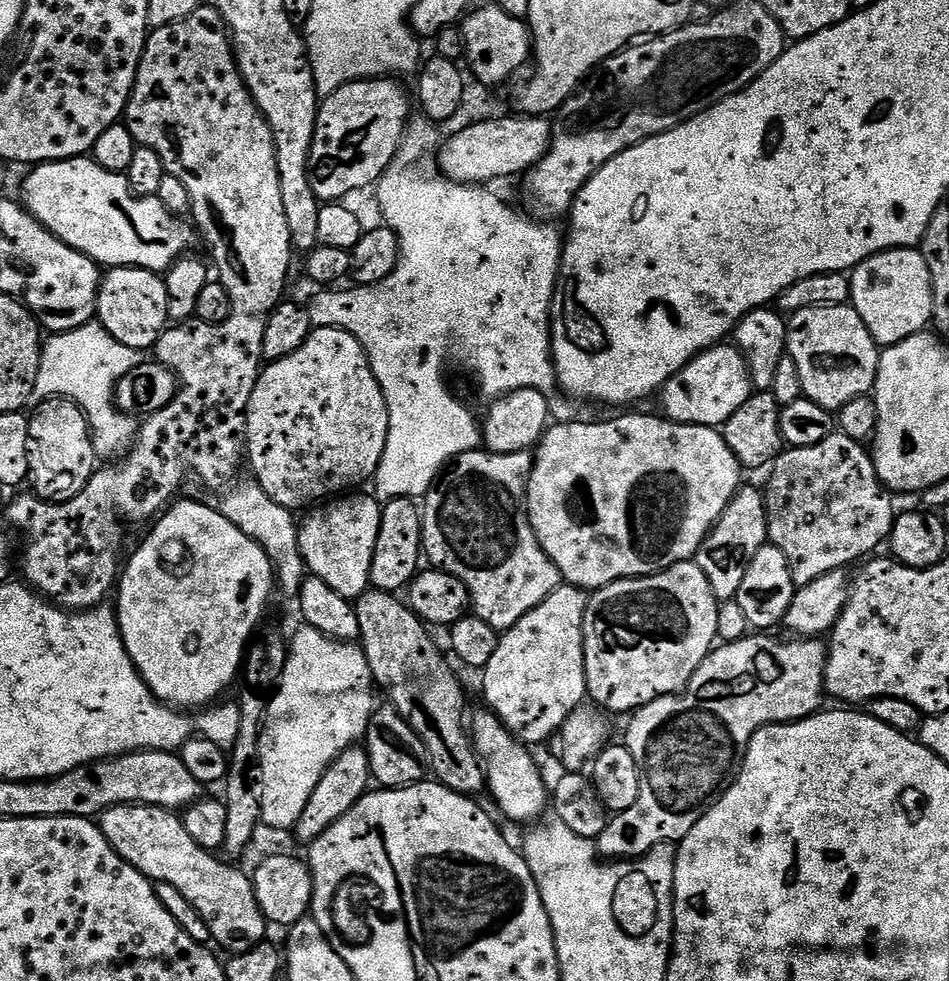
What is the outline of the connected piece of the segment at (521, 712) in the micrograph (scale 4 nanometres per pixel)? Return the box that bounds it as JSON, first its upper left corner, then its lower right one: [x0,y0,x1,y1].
[482,584,589,746]

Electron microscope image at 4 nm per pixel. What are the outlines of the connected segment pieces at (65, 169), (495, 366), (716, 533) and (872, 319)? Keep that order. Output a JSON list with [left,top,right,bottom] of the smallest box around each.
[[24,155,198,274],[306,118,577,502],[694,486,768,601],[851,248,933,346]]

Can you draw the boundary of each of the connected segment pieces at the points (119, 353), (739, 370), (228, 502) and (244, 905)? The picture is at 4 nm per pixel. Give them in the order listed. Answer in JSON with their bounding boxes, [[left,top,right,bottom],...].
[[36,322,141,458],[662,342,754,429],[218,482,308,601],[98,804,270,954]]

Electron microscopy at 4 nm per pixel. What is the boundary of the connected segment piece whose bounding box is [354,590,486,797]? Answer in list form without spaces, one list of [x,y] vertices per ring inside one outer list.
[[[369,590],[367,592],[363,592],[354,603],[356,605],[356,613],[358,614],[358,630],[360,631],[358,643],[366,654],[366,662],[372,671],[372,678],[375,687],[379,689],[379,691],[381,688],[381,690],[384,691],[386,695],[388,695],[387,703],[391,705],[391,707],[396,708],[398,710],[398,714],[402,714],[404,721],[406,721],[406,723],[412,727],[414,734],[418,734],[418,738],[422,738],[422,742],[428,751],[428,763],[430,765],[431,775],[435,777],[439,783],[444,784],[450,790],[462,793],[464,796],[475,797],[477,795],[476,792],[481,791],[483,793],[486,788],[484,767],[480,765],[480,760],[476,756],[476,747],[472,744],[470,728],[466,723],[466,712],[464,716],[464,688],[462,685],[460,685],[460,680],[458,677],[456,677],[455,670],[452,669],[450,665],[448,665],[449,657],[447,655],[444,657],[443,654],[440,653],[440,648],[435,644],[434,641],[432,641],[432,636],[430,633],[428,633],[431,631],[429,631],[429,629],[426,627],[424,621],[421,620],[420,617],[408,607],[407,603],[405,603],[405,601],[401,599],[399,595],[393,594],[391,592],[377,592],[375,590]]]

